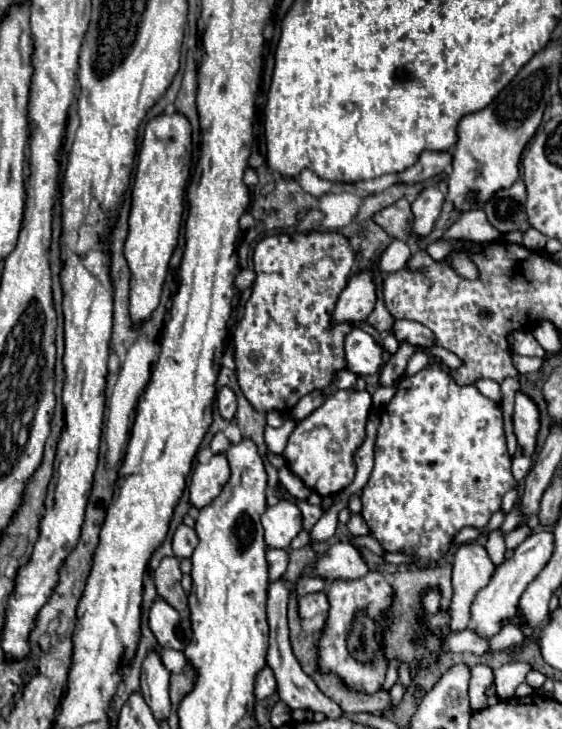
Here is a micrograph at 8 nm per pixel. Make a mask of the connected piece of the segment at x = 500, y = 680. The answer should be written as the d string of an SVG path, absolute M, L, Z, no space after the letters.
M513 660L501 668L493 670L493 686L495 686L495 694L501 700L509 700L515 696L515 688L525 682L527 672L531 670L529 664Z

